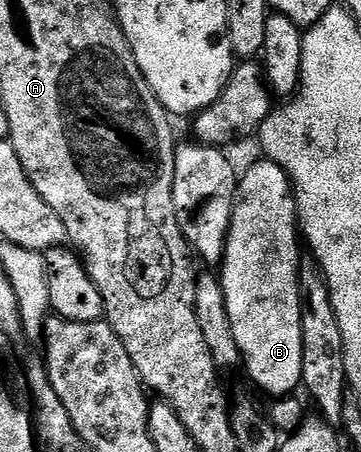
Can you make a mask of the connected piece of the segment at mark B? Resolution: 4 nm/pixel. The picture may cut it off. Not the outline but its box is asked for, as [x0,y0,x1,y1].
[219,161,303,400]

